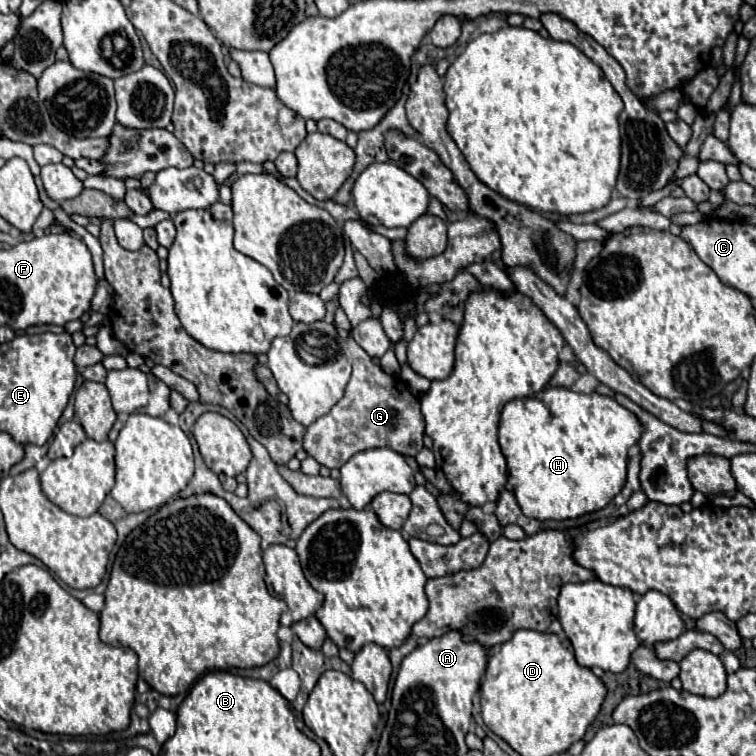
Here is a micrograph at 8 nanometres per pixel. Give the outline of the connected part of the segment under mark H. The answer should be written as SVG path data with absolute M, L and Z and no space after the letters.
M549 387L535 395L513 399L505 405L499 423L499 443L507 459L507 471L515 499L527 517L545 521L575 519L609 505L623 489L627 477L627 451L643 435L643 425L635 413L621 407L613 397L599 393L575 393L565 387Z

